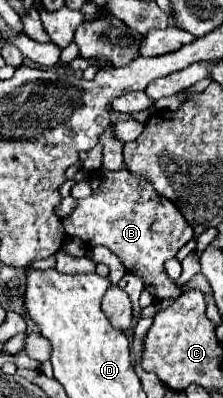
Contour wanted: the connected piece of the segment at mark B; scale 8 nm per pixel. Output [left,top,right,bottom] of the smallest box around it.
[62,168,192,302]

